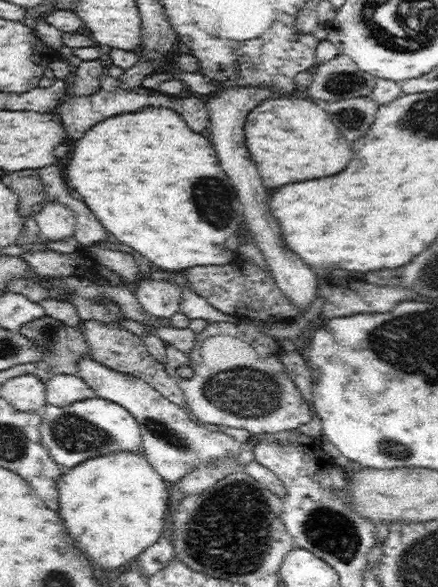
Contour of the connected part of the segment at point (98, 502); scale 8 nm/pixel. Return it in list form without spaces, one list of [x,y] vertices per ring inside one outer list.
[[[122,450],[81,461],[71,467],[69,473],[61,475],[57,486],[60,495],[60,515],[72,539],[82,547],[86,559],[98,563],[102,571],[111,571],[121,565],[134,563],[137,557],[147,547],[154,545],[164,533],[166,513],[171,508],[170,491],[166,480],[152,468],[145,454]]]

